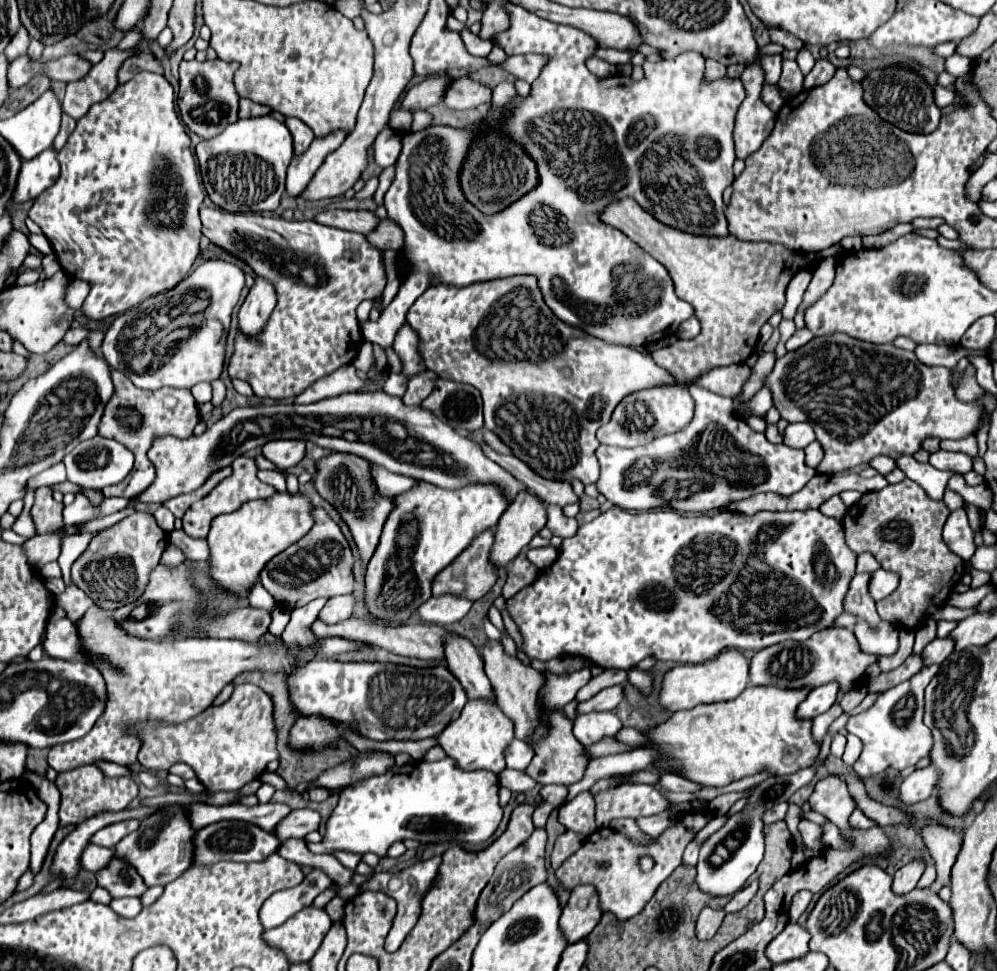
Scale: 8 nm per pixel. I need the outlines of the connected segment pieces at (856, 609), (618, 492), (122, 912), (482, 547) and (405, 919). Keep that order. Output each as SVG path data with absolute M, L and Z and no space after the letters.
M855 574L849 594L845 598L845 608L847 608L847 612L869 622L871 626L877 626L877 622L881 622L881 618L875 610L875 602L873 602L871 594L869 594L869 580L871 580L871 574Z
M691 386L689 392L695 398L695 418L685 430L631 450L599 446L601 476L597 488L609 502L623 510L669 506L683 512L709 512L759 492L791 496L817 474L805 464L803 450L771 444L763 432L751 430L737 418L731 398L717 396L701 386Z
M117 898L117 900L111 900L109 906L113 908L113 912L117 912L119 916L125 916L125 918L137 916L143 908L137 898Z
M491 528L477 534L473 538L473 542L461 552L461 556L457 556L457 560L453 560L445 570L441 570L441 574L437 574L437 578L433 580L433 586L431 586L433 596L457 594L457 596L463 596L469 600L483 598L491 590L491 586L497 582L497 566L493 566L491 558L489 558L493 538L495 538L495 532Z
M435 856L435 858L429 858L425 862L415 862L411 864L409 868L397 872L397 874L391 874L391 872L381 872L381 874L375 874L371 882L363 884L361 890L365 888L381 888L381 892L385 892L387 896L393 896L397 900L397 916L395 916L395 922L393 922L393 928L387 936L387 942L385 942L385 950L387 952L395 952L401 942L405 940L405 932L409 934L409 930L415 926L417 918L419 918L419 912L421 912L421 900L423 900L423 894L427 892L431 880L435 878L437 870L441 866L441 856Z

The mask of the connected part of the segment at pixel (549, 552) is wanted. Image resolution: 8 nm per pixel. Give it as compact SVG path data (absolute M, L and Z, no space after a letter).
M545 546L545 548L535 548L535 550L527 550L527 560L531 560L533 564L539 566L539 570L551 566L557 558L557 550L553 546Z

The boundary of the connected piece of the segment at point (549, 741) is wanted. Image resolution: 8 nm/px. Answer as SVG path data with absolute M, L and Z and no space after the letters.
M551 714L547 722L551 724L549 736L543 738L541 742L535 742L535 758L525 768L525 774L529 774L537 784L571 786L583 778L589 758L583 754L583 744L579 744L571 732L571 726L573 726L571 720L567 720L563 714Z

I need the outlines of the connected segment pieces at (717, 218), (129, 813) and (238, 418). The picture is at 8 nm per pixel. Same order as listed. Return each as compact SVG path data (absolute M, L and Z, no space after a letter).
M511 2L505 4L505 12L509 16L509 28L497 34L497 46L501 46L507 54L549 54L549 66L545 66L537 82L533 82L531 94L527 98L517 96L515 102L507 106L511 110L509 118L501 124L503 132L519 142L537 162L541 182L537 190L529 192L507 210L501 210L495 216L485 216L465 202L457 184L457 170L465 160L465 150L469 150L473 130L429 126L417 134L405 134L403 150L401 134L397 130L381 130L373 144L373 156L381 168L397 162L395 180L385 194L385 208L389 218L393 218L393 222L397 222L405 232L405 248L401 252L408 266L397 296L381 312L381 318L367 320L367 324L361 326L365 340L387 350L399 328L405 324L405 314L411 304L433 282L469 286L473 282L517 274L531 274L537 278L545 304L559 320L609 344L647 346L657 340L653 338L655 334L675 334L679 324L693 316L693 306L677 300L667 270L657 264L653 256L637 248L637 244L623 232L601 224L599 212L613 200L633 198L643 210L667 226L701 236L727 236L729 232L721 194L733 182L733 126L737 108L745 100L741 80L719 78L711 84L703 84L705 60L697 52L681 54L673 60L644 62L644 76L639 82L621 74L597 78L585 66L585 60L593 54L593 50L597 50L597 42L589 34L573 26L537 18Z
M141 806L137 810L123 810L123 812L117 812L117 814L99 814L97 818L89 818L85 822L81 822L81 826L77 826L63 842L61 846L57 848L57 854L55 854L55 860L53 860L53 872L55 874L61 874L65 878L63 886L69 886L71 880L77 876L77 872L81 870L79 866L79 858L81 858L81 852L85 850L85 846L89 844L89 838L105 828L107 824L113 824L113 822L121 822L121 820L127 820L127 818L145 818L149 814L153 814L157 808L161 806Z
M347 392L309 406L277 404L235 408L213 426L209 426L201 436L189 436L185 440L175 436L155 438L153 446L149 448L149 460L157 470L157 478L131 502L165 504L175 496L195 492L213 472L231 466L237 456L279 438L311 440L321 448L355 454L385 466L389 472L425 480L441 488L457 490L475 482L493 482L505 492L509 500L517 496L517 490L525 488L507 470L485 458L479 446L473 446L473 442L459 436L451 426L445 426L425 408L405 406L401 398L393 398L385 392Z

